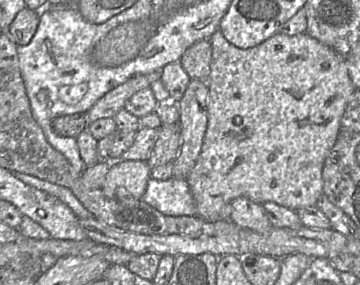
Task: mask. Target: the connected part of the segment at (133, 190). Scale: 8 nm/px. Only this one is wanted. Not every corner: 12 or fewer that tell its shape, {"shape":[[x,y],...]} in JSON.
{"shape":[[146,161],[111,163],[101,189],[110,198],[141,199]]}

